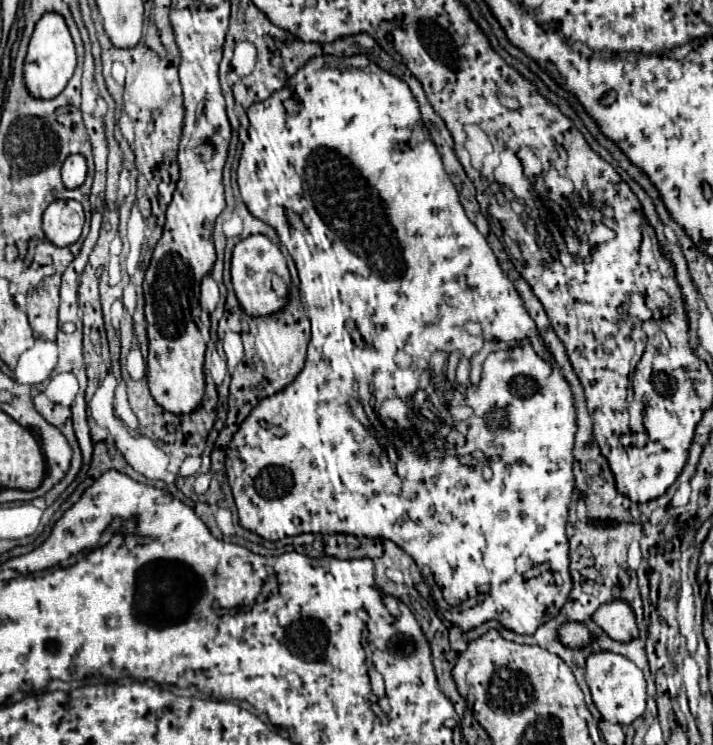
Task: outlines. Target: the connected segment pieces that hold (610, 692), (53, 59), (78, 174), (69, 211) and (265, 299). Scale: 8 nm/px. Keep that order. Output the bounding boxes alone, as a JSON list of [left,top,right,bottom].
[[586,652,646,724],[24,12,76,98],[62,154,86,188],[42,200,84,246],[232,234,290,316]]

